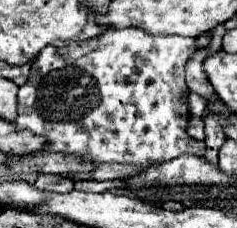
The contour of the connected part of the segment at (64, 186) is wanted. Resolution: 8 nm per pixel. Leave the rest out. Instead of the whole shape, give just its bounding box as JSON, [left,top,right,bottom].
[36,175,72,193]

